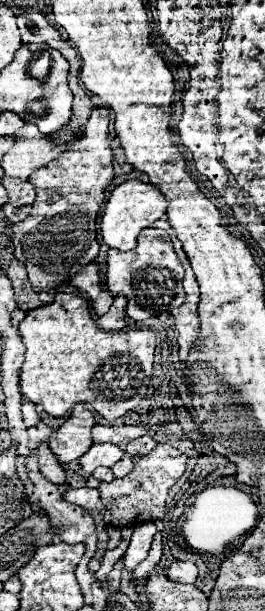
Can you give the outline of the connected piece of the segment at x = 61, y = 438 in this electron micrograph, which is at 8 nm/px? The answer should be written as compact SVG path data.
M76 405L72 409L72 415L66 419L66 423L48 439L48 445L60 463L76 461L92 447L90 431L94 423L92 411L88 411L84 405Z

